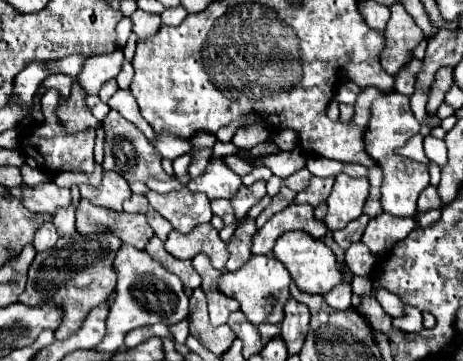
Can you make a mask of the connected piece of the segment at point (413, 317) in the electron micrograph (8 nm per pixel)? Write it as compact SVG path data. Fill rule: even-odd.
M406 305L405 315L399 318L392 318L394 327L404 332L418 332L423 329L422 312L416 307Z

